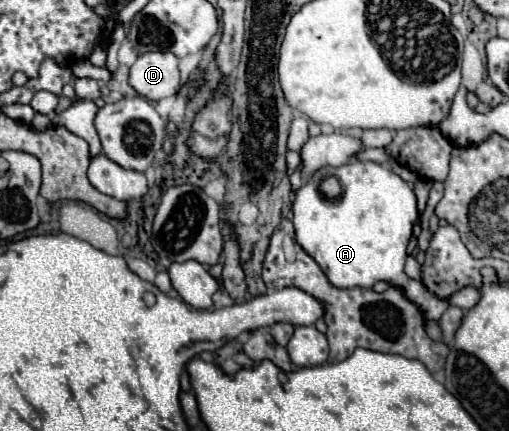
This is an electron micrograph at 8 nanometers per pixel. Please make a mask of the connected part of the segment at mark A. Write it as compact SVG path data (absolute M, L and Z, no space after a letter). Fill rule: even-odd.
M350 161L342 167L326 167L320 169L310 177L306 185L294 195L294 227L296 227L296 241L300 247L320 265L324 275L334 287L352 289L352 287L372 287L376 281L388 281L390 285L406 291L406 297L418 305L426 319L438 319L446 309L448 301L430 293L422 283L410 283L410 277L404 273L406 261L406 247L412 235L412 225L416 221L416 195L410 183L402 181L390 169L380 167L378 163L370 161ZM326 177L336 177L342 183L342 193L338 197L326 197L320 189Z

